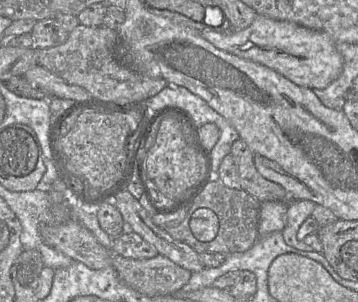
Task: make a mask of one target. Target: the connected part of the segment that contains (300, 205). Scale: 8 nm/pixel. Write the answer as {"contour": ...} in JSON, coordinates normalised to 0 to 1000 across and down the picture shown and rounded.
{"contour":[[[821,662],[804,672],[802,728],[788,762],[793,798],[802,811],[832,828],[874,834],[872,815],[830,788],[841,742],[872,712],[883,672],[869,662]]]}

